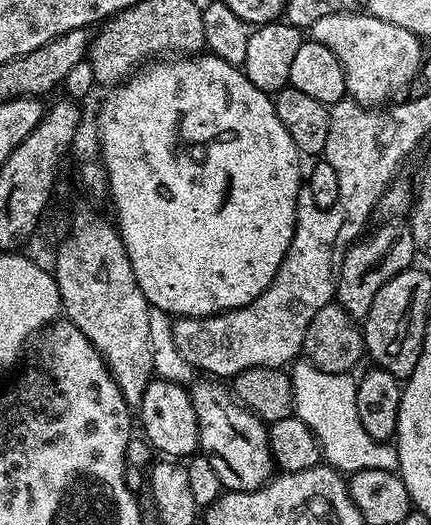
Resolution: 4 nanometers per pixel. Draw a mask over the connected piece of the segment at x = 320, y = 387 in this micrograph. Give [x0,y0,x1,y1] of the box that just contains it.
[291,362,400,474]

